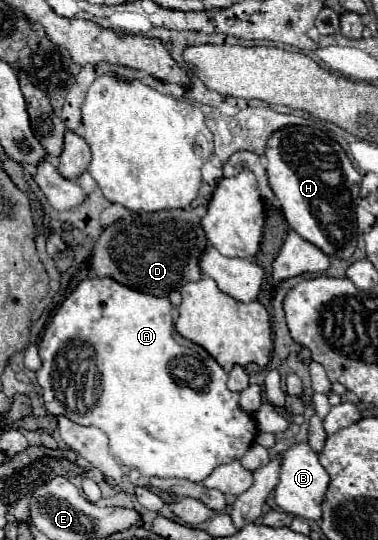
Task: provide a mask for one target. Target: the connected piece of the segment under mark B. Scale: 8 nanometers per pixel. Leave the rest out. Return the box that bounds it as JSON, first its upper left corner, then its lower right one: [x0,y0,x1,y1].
[275,442,329,520]

